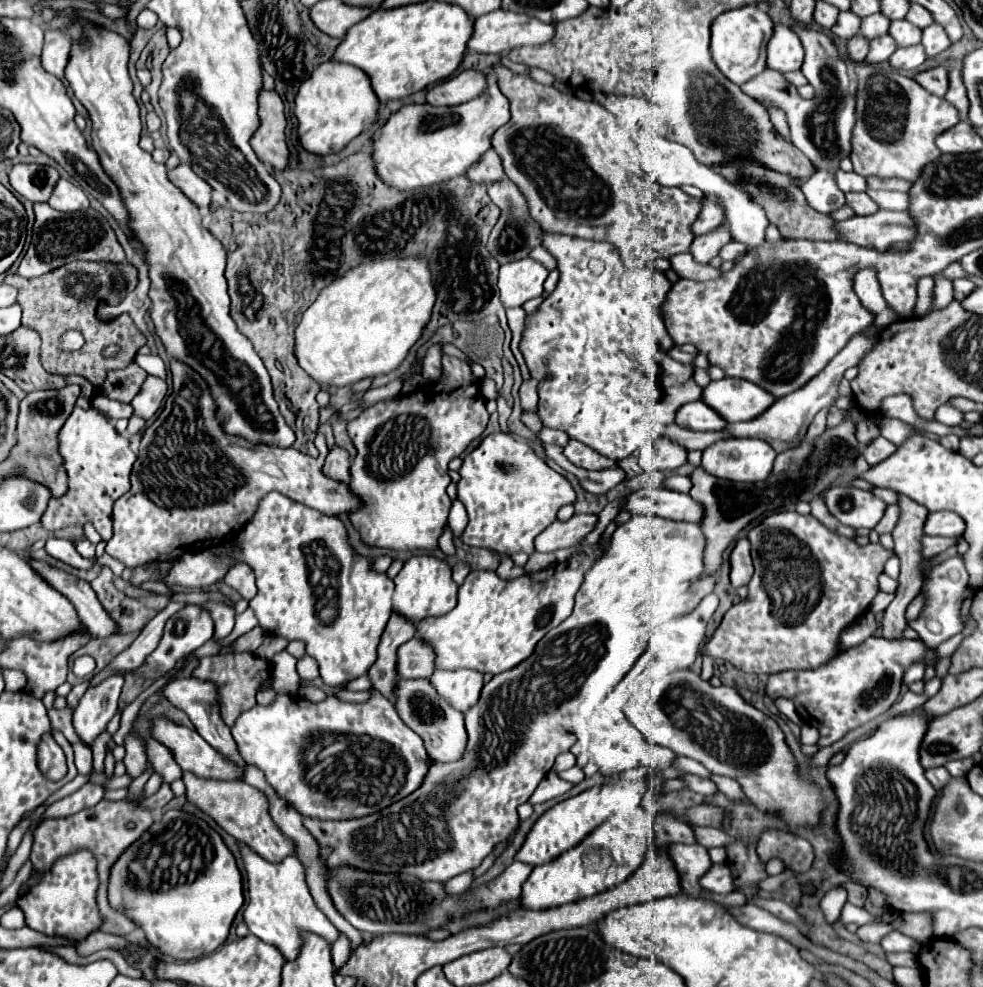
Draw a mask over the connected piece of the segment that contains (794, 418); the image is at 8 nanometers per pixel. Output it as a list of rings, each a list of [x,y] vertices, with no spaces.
[[[862,334],[852,336],[852,340],[846,344],[846,348],[834,356],[828,366],[816,374],[806,386],[802,386],[800,390],[796,390],[794,394],[788,394],[784,398],[778,398],[774,402],[774,406],[770,406],[770,410],[766,410],[766,414],[760,414],[758,418],[752,418],[750,422],[736,422],[736,424],[728,424],[726,432],[730,436],[752,436],[752,438],[762,438],[766,442],[770,442],[774,446],[776,452],[782,452],[786,448],[792,448],[796,444],[802,442],[810,422],[814,420],[814,414],[818,414],[818,410],[822,410],[822,406],[830,406],[834,404],[834,400],[838,398],[838,384],[844,376],[844,372],[850,366],[856,366],[860,362],[860,358],[872,350],[872,346],[878,342],[878,338],[866,338]]]

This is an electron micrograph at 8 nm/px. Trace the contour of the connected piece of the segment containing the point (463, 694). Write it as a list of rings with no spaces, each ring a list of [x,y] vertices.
[[[434,670],[430,682],[436,686],[438,694],[448,698],[460,712],[466,712],[478,702],[484,686],[482,674],[476,670]]]

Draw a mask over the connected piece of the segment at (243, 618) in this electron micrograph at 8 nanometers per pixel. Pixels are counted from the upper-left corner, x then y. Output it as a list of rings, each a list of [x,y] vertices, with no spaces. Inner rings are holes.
[[[248,608],[246,612],[242,612],[242,614],[238,614],[236,616],[236,626],[234,626],[234,632],[228,636],[228,638],[224,638],[224,640],[220,640],[224,646],[226,644],[230,644],[230,642],[234,642],[238,636],[242,636],[242,634],[246,634],[246,632],[250,632],[254,626],[258,626],[258,620],[256,620],[256,616],[254,616],[254,612]]]

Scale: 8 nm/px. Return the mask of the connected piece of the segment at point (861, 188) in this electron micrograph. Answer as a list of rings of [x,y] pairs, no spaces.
[[[836,172],[836,180],[838,180],[838,188],[842,192],[866,192],[868,184],[864,176],[858,176],[856,172]]]

